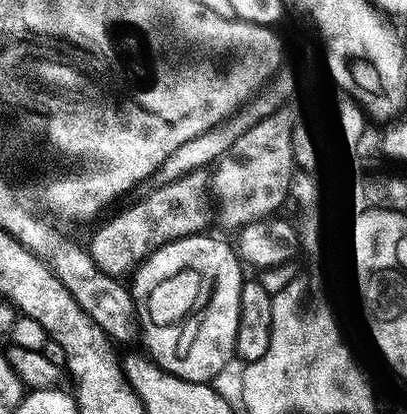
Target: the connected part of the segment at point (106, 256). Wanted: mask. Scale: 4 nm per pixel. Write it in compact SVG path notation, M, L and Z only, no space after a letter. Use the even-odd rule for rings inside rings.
M199 170L181 176L176 182L151 187L151 192L143 200L116 213L103 228L96 229L94 237L88 243L95 268L108 276L122 278L125 277L125 272L126 275L133 273L147 256L165 244L171 244L185 236L199 235L206 224L200 204L205 178L205 173Z

